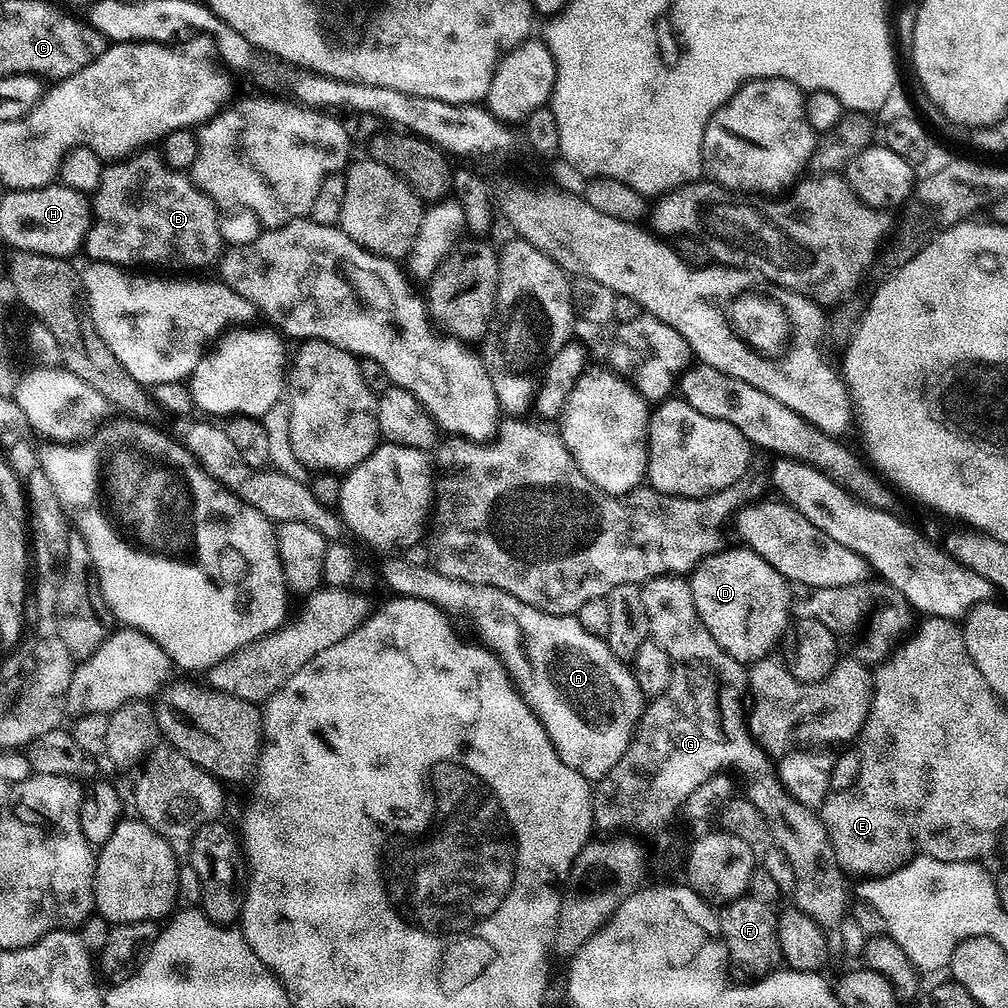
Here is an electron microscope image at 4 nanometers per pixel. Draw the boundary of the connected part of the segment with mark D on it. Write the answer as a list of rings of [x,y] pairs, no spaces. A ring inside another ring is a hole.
[[[725,547],[712,556],[706,557],[691,573],[690,583],[694,594],[694,606],[698,610],[698,618],[704,623],[706,630],[710,630],[710,634],[714,634],[714,642],[718,642],[718,646],[722,646],[722,650],[726,650],[726,654],[730,654],[735,660],[748,666],[769,655],[775,649],[772,647],[783,636],[785,639],[790,628],[788,615],[792,612],[791,590],[793,591],[793,589],[790,587],[789,580],[782,574],[778,574],[778,570],[774,570],[774,566],[770,566],[770,562],[766,562],[748,548],[735,547]]]

